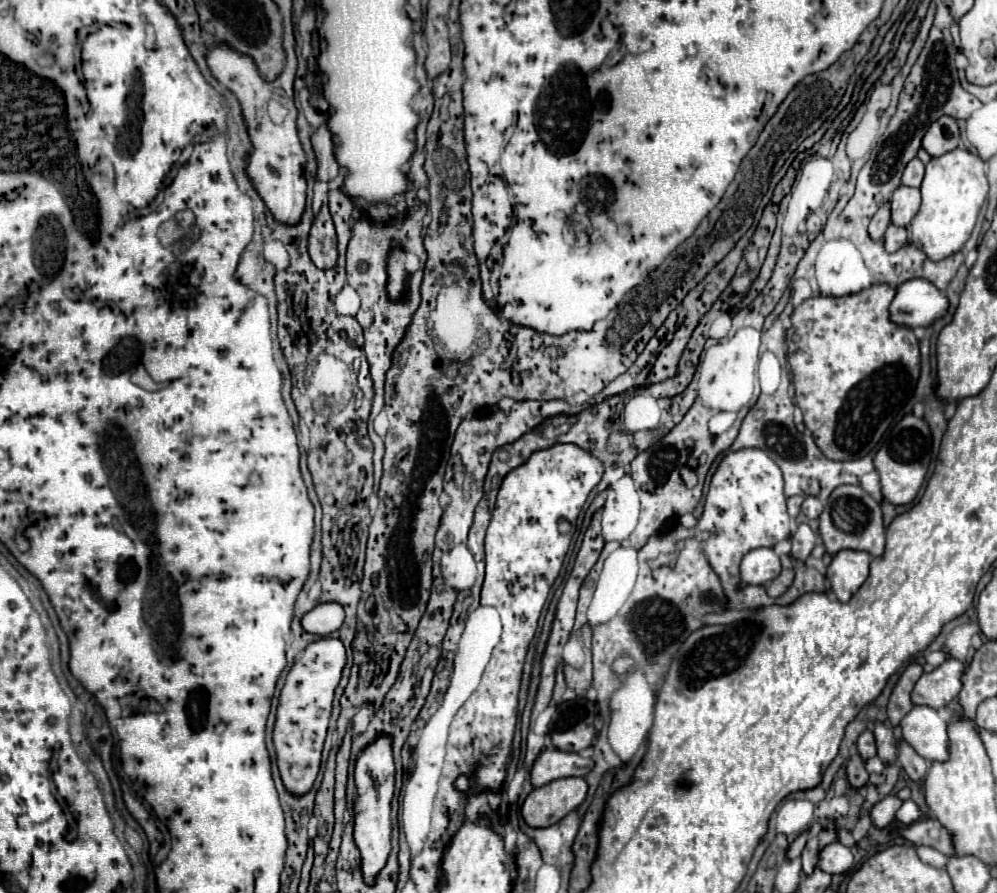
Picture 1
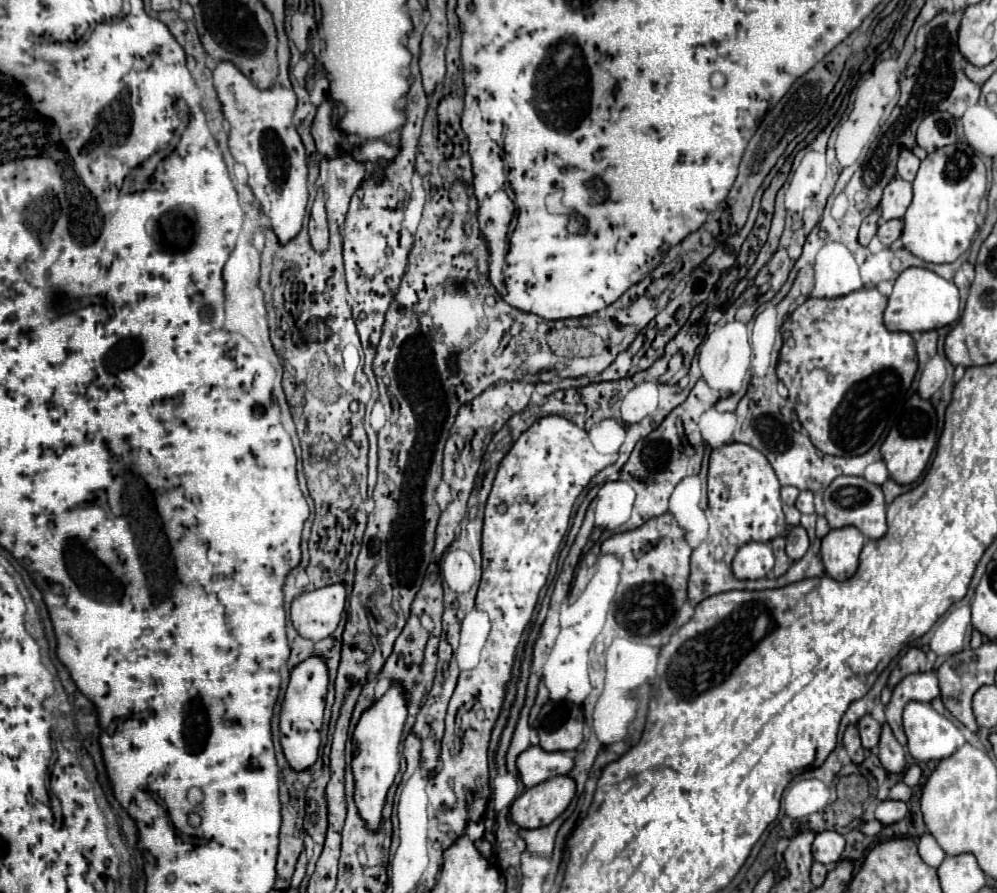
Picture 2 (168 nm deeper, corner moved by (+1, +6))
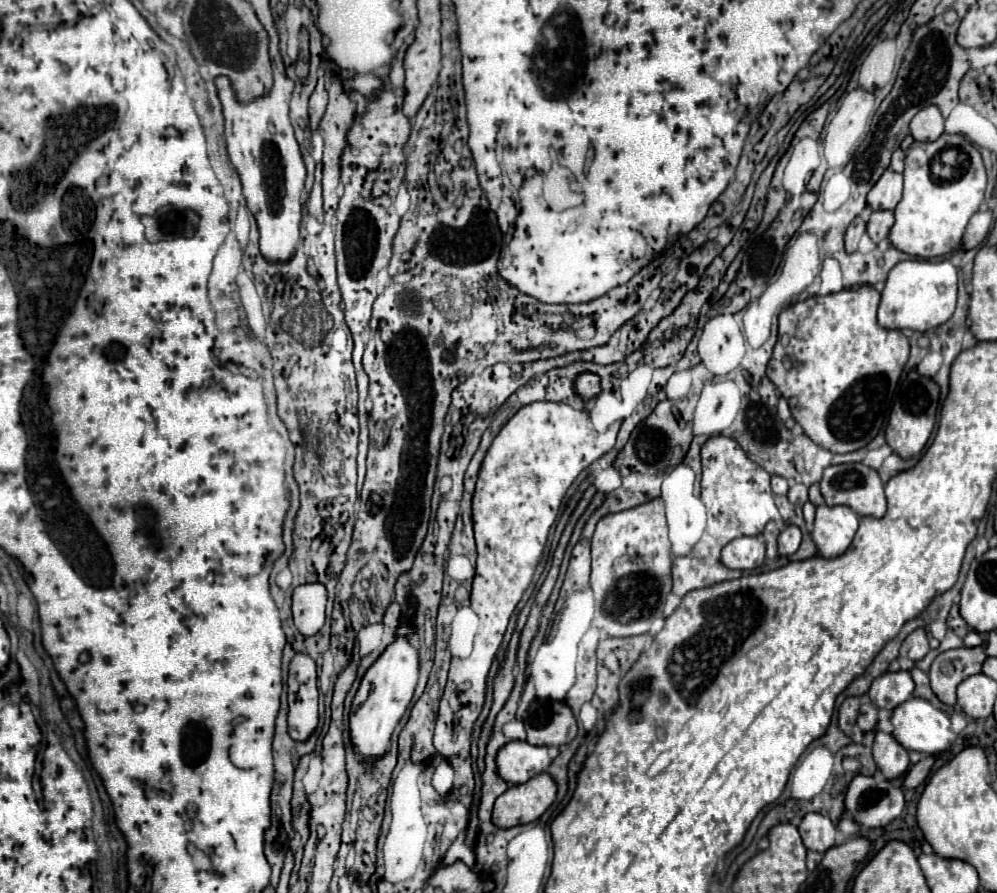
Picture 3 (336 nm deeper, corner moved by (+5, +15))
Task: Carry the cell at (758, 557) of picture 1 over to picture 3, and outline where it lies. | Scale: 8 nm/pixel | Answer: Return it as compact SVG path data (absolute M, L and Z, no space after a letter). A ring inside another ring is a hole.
M741 536L731 540L723 552L721 562L735 570L755 570L765 560L765 542L761 536Z

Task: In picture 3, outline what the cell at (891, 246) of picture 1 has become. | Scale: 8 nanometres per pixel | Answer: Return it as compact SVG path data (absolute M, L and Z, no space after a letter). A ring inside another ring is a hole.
M889 210L873 212L871 218L869 218L869 222L867 222L867 234L869 234L869 238L871 238L875 244L881 242L883 238L887 238L893 222L895 222L893 212L889 212Z

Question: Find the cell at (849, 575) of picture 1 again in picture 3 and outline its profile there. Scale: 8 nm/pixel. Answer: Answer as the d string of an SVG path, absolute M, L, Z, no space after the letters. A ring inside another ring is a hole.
M821 504L815 512L815 526L811 538L823 558L837 558L849 548L857 526L859 516L849 506Z

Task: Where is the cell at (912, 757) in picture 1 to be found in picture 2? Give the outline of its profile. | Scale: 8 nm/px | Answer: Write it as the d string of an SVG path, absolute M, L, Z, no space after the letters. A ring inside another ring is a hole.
M925 671L925 673L913 673L909 677L905 677L891 695L889 705L885 707L885 715L887 715L887 723L891 725L891 731L895 735L895 739L907 747L907 735L901 733L901 713L903 707L909 701L933 701L935 697L939 697L941 689L939 689L939 679L935 671Z

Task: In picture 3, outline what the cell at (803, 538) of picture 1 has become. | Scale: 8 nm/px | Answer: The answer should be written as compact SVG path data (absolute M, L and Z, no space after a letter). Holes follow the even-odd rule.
M785 526L785 530L779 534L779 554L791 556L797 552L801 544L801 530L797 526Z

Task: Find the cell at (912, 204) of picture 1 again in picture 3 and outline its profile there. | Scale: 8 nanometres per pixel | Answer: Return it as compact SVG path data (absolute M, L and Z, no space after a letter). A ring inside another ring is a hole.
M887 168L879 178L879 182L867 194L867 204L873 210L895 210L895 206L901 200L901 190L903 190L903 176Z

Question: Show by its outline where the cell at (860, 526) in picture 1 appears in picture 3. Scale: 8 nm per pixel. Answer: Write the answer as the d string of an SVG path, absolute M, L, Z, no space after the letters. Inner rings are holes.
M855 462L855 464L839 464L839 466L829 466L825 472L823 472L823 478L821 478L821 494L827 502L827 506L837 506L837 504L843 504L843 506L849 506L853 508L859 516L875 516L875 518L881 518L887 510L887 502L885 502L885 492L883 492L883 482L877 474L877 470L861 464L861 462Z

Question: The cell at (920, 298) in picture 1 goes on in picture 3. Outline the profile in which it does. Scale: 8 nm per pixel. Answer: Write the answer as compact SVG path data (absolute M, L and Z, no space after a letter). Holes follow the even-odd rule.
M905 260L893 266L889 278L885 280L885 288L881 292L879 304L879 324L887 330L915 330L927 332L945 324L953 312L957 302L957 268L951 260L929 262L929 260Z

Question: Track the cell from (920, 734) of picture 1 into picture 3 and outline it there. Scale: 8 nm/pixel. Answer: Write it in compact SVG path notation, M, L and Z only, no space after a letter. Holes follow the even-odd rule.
M909 698L903 704L899 704L893 710L891 724L893 724L893 738L905 750L915 750L921 754L939 754L939 752L947 750L955 740L955 734L949 728L951 722L949 722L947 714L941 712L939 708L935 708L931 702L921 700L921 698Z

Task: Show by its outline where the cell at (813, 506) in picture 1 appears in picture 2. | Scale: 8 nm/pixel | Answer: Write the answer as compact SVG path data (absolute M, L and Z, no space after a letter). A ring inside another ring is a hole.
M801 491L801 493L799 493L799 497L797 497L795 507L797 507L801 513L815 513L813 493L811 493L811 491Z

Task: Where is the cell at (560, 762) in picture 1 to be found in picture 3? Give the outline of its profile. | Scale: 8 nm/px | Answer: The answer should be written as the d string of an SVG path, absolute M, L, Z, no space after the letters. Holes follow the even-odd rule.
M513 740L497 752L495 764L497 774L507 784L523 784L545 772L545 768L551 764L551 758L547 756L545 746L531 746L529 742Z

